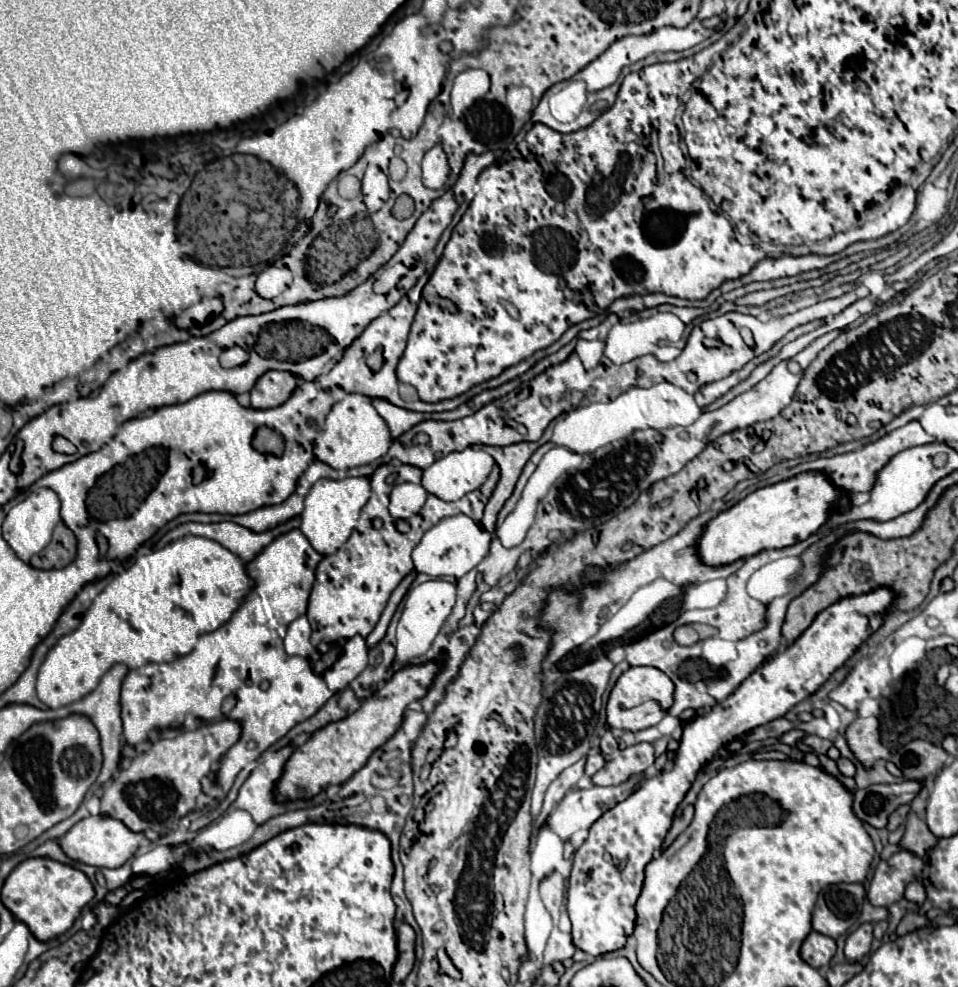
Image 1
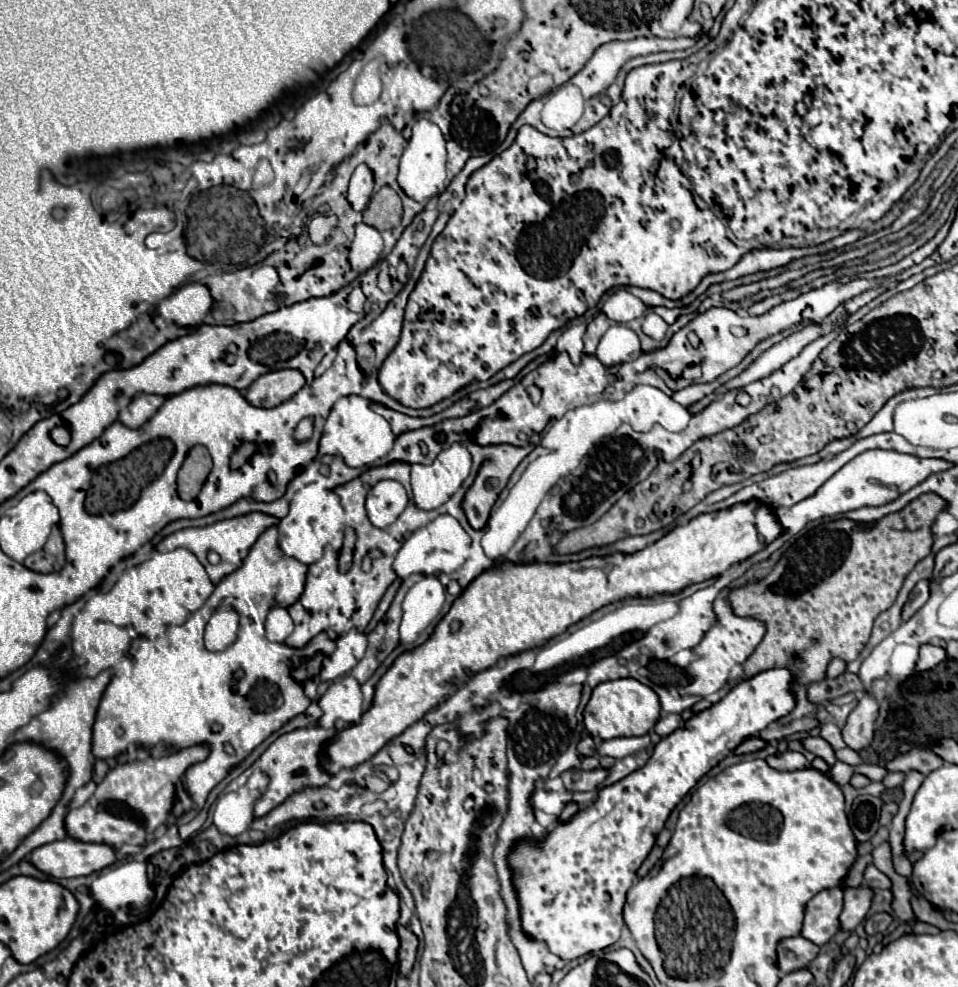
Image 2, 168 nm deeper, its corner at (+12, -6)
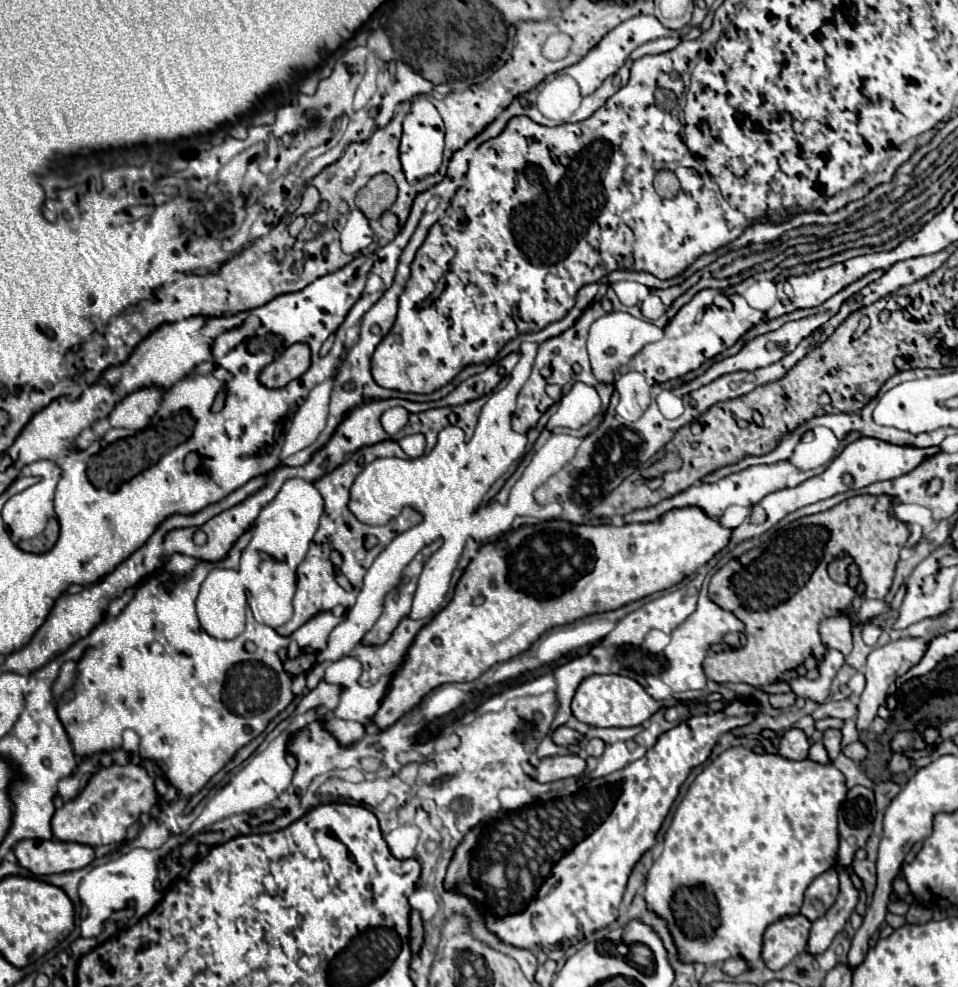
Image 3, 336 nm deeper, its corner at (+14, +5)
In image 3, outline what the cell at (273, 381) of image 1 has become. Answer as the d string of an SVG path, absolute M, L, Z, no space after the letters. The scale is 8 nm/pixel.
M301 342L293 344L261 372L261 384L265 384L267 388L281 388L287 382L305 374L309 364L311 364L309 346Z

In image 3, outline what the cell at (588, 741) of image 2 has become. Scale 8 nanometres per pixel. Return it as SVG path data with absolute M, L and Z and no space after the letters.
M559 726L553 732L553 742L559 746L571 746L571 744L579 744L583 740L583 734L567 728L567 726Z

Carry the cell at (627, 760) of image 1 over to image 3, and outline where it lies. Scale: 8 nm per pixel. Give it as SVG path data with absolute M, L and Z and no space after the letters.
M549 756L543 758L541 764L537 766L537 776L533 776L533 780L537 782L555 782L561 778L569 778L569 776L581 776L585 770L585 760L581 760L579 756Z

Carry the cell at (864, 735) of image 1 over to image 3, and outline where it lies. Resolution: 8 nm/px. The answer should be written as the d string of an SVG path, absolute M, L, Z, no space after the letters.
M899 638L893 642L887 642L881 648L875 648L865 664L865 678L867 678L867 686L859 698L859 714L857 714L857 728L865 730L869 728L869 724L873 722L873 718L877 716L877 708L885 702L887 698L887 690L891 686L891 682L897 680L899 674L905 674L909 668L913 668L915 664L919 664L919 660L923 658L923 654L929 648L929 638Z

